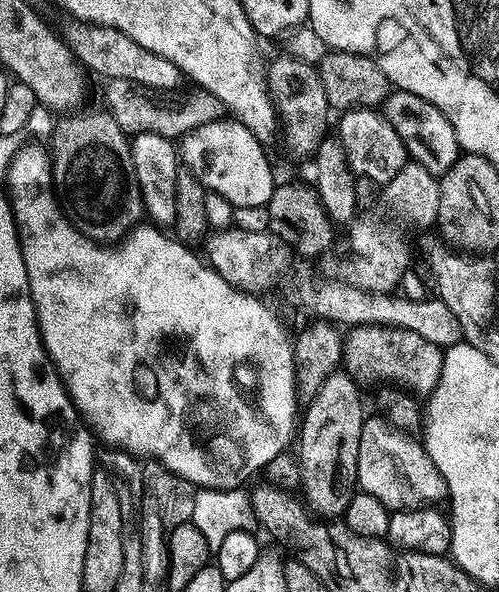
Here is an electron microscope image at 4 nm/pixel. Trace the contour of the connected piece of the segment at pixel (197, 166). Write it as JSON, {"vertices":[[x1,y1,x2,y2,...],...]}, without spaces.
{"vertices":[[218,117,198,125,179,140,178,154,183,166,202,184,205,191,220,194,235,208,258,205,267,207,274,180,268,155,261,136,255,135,246,124,235,117]]}

